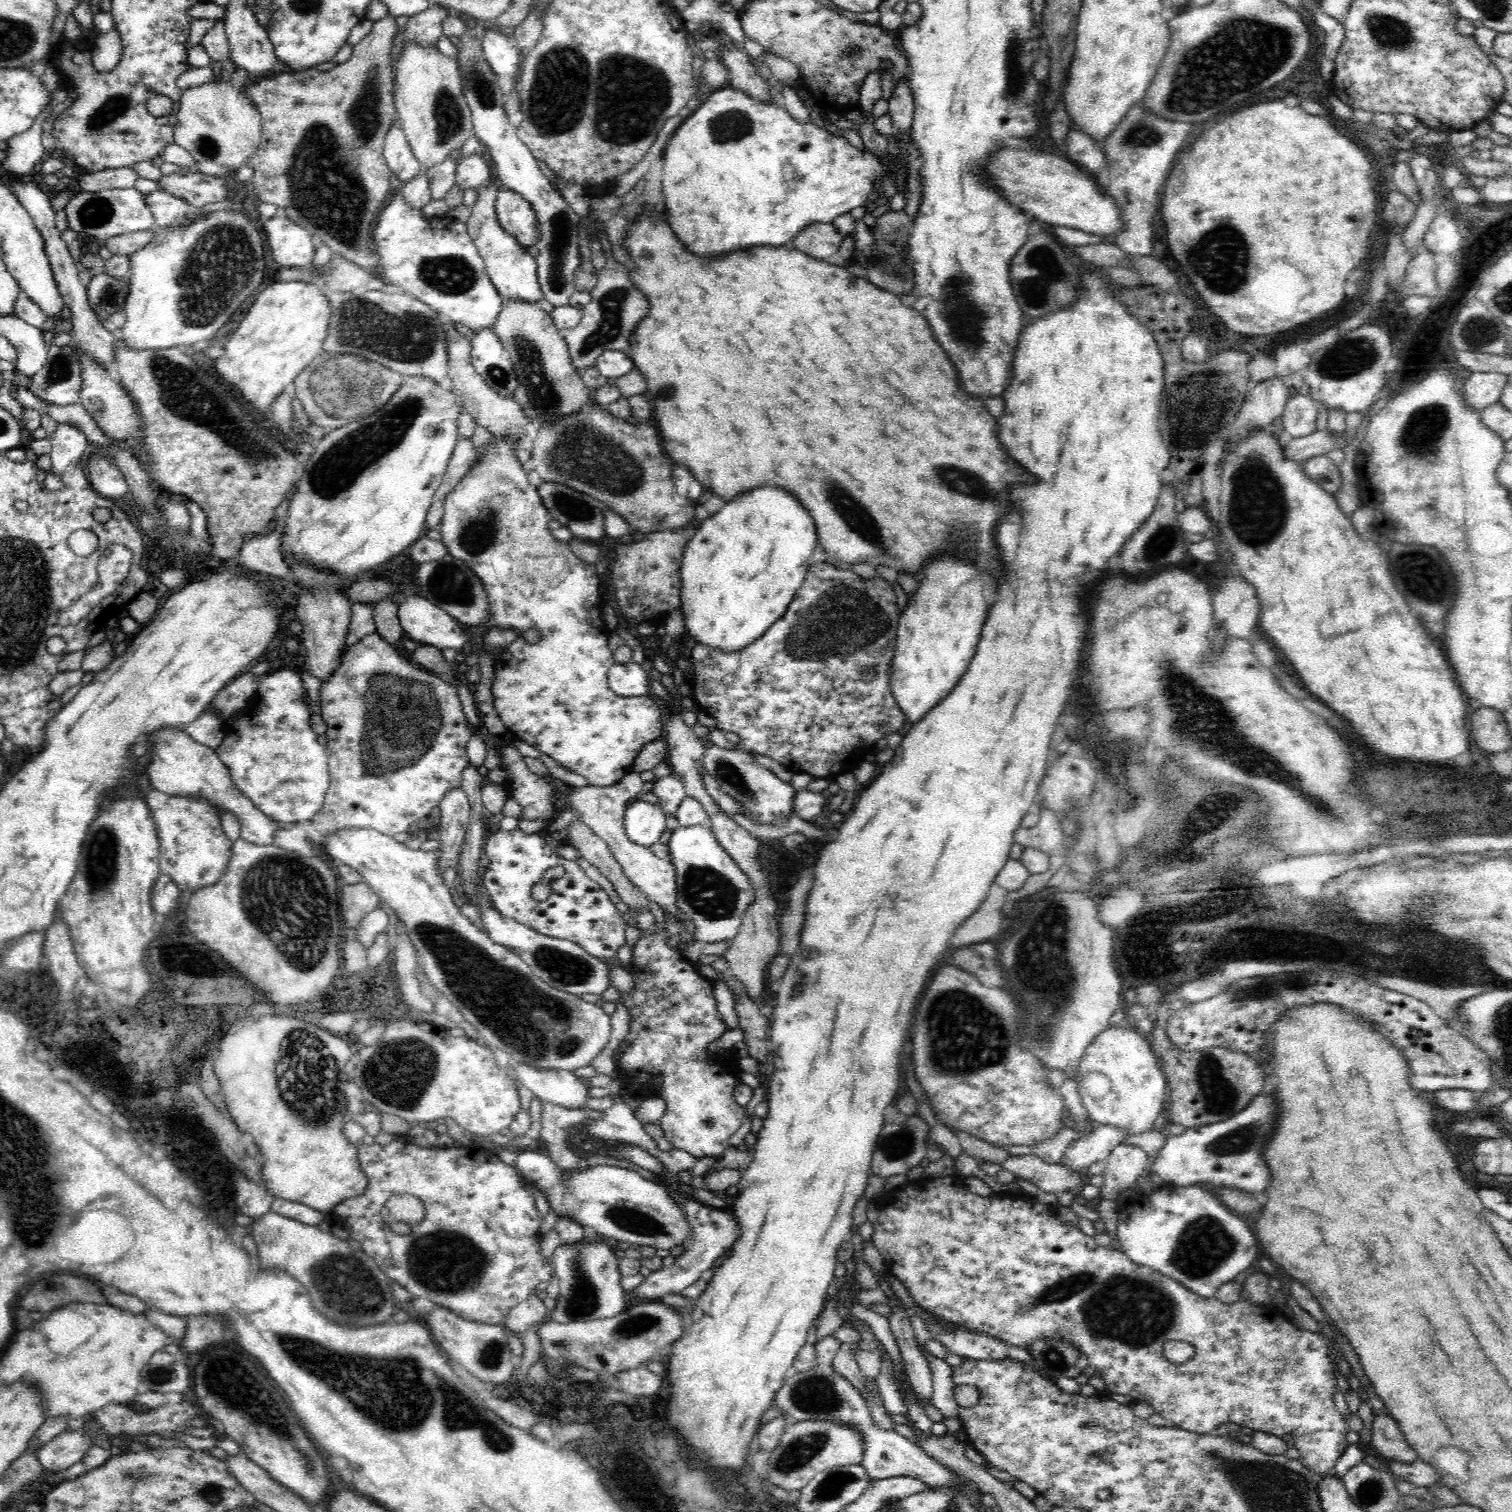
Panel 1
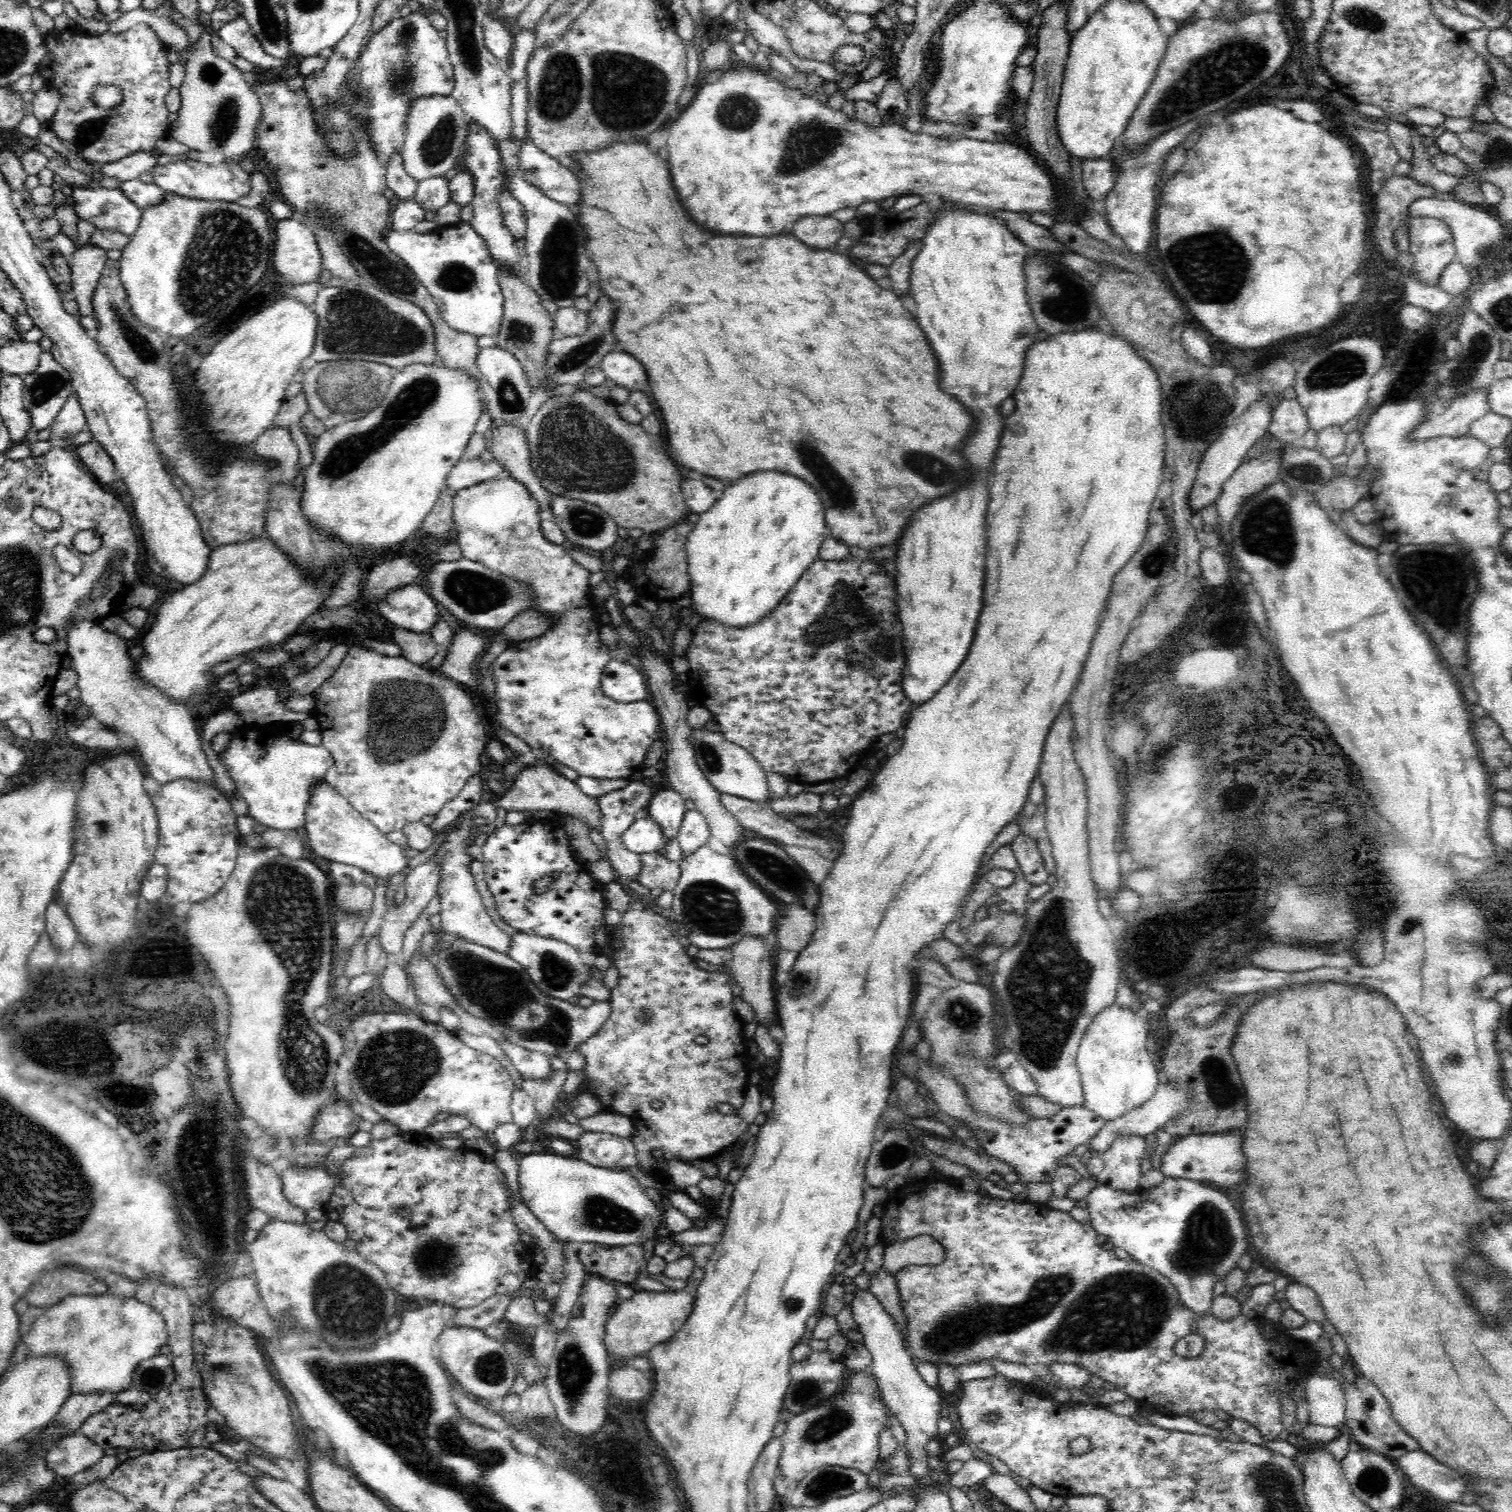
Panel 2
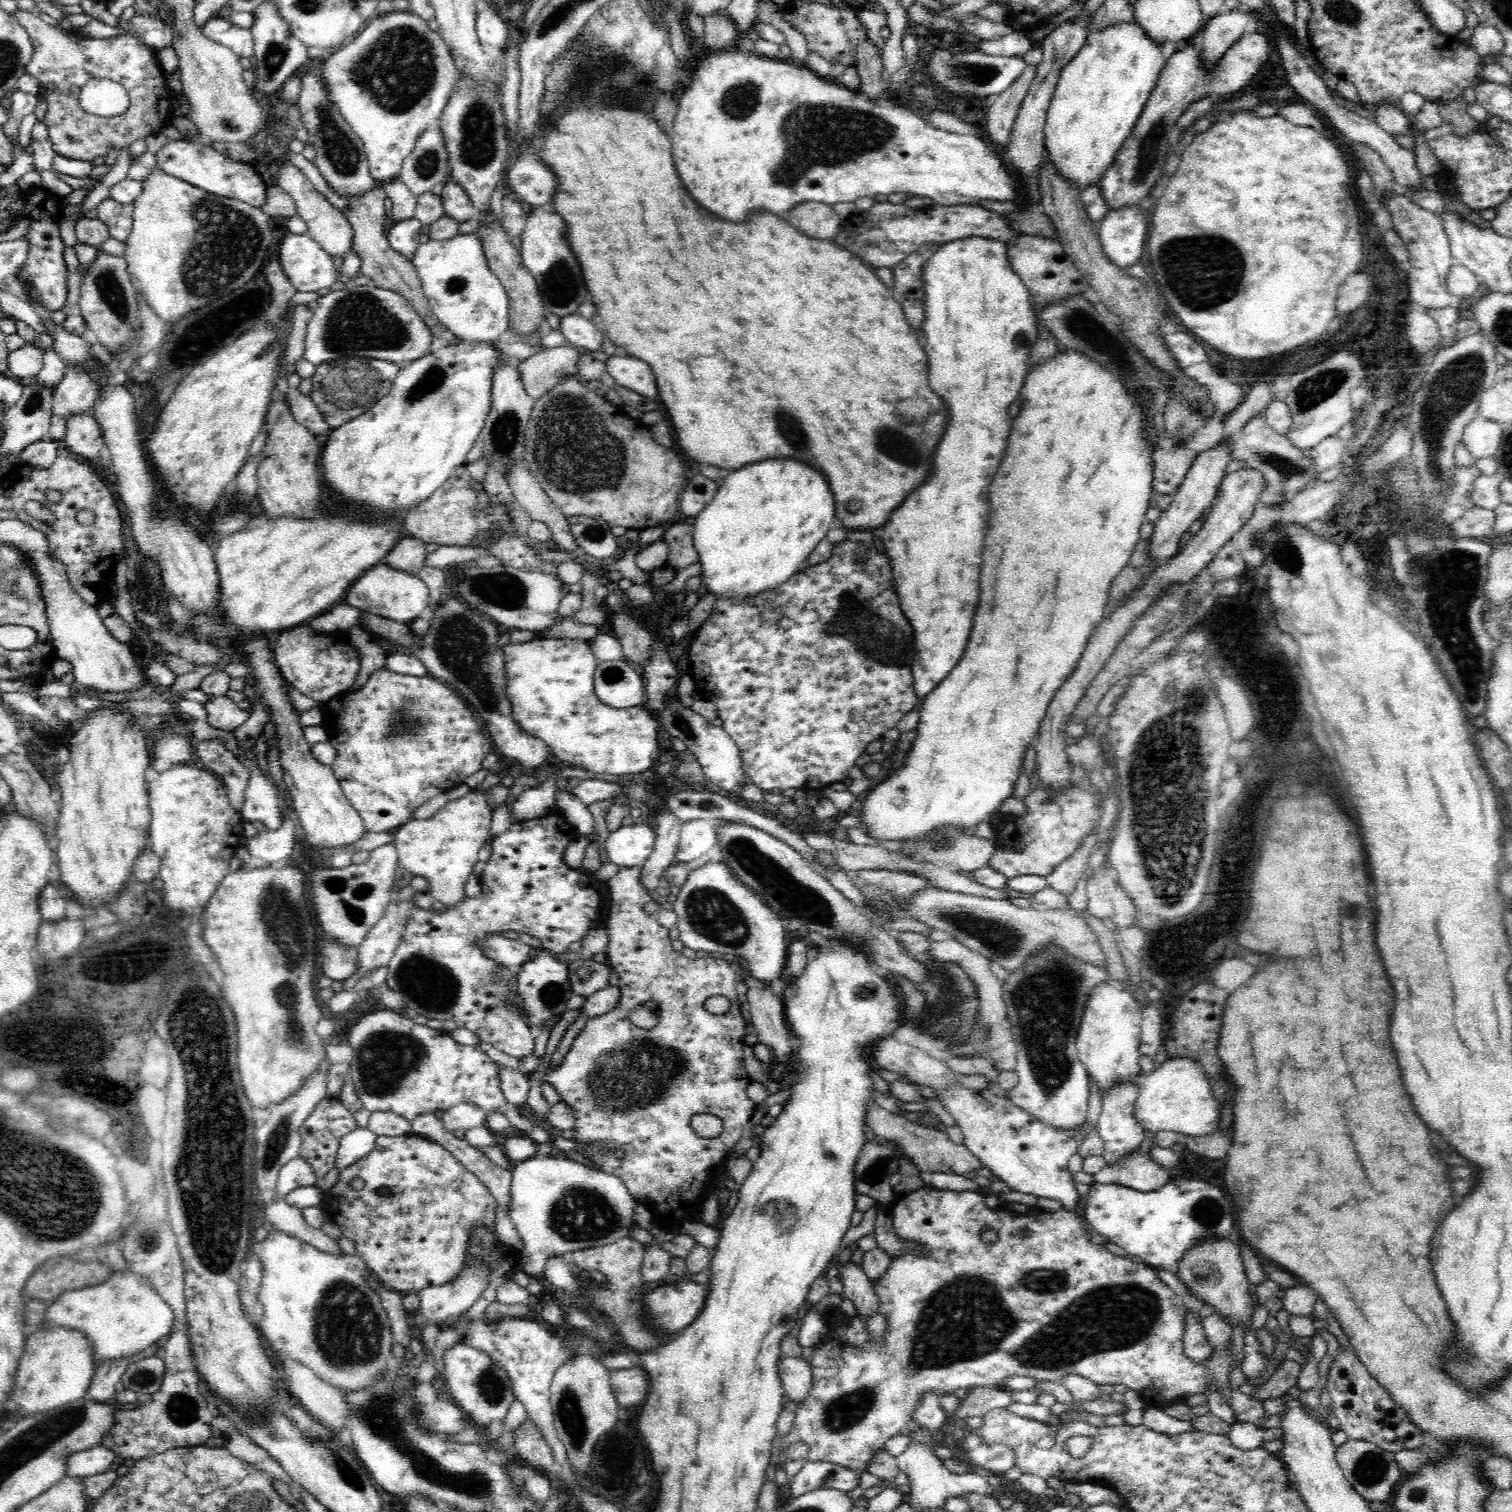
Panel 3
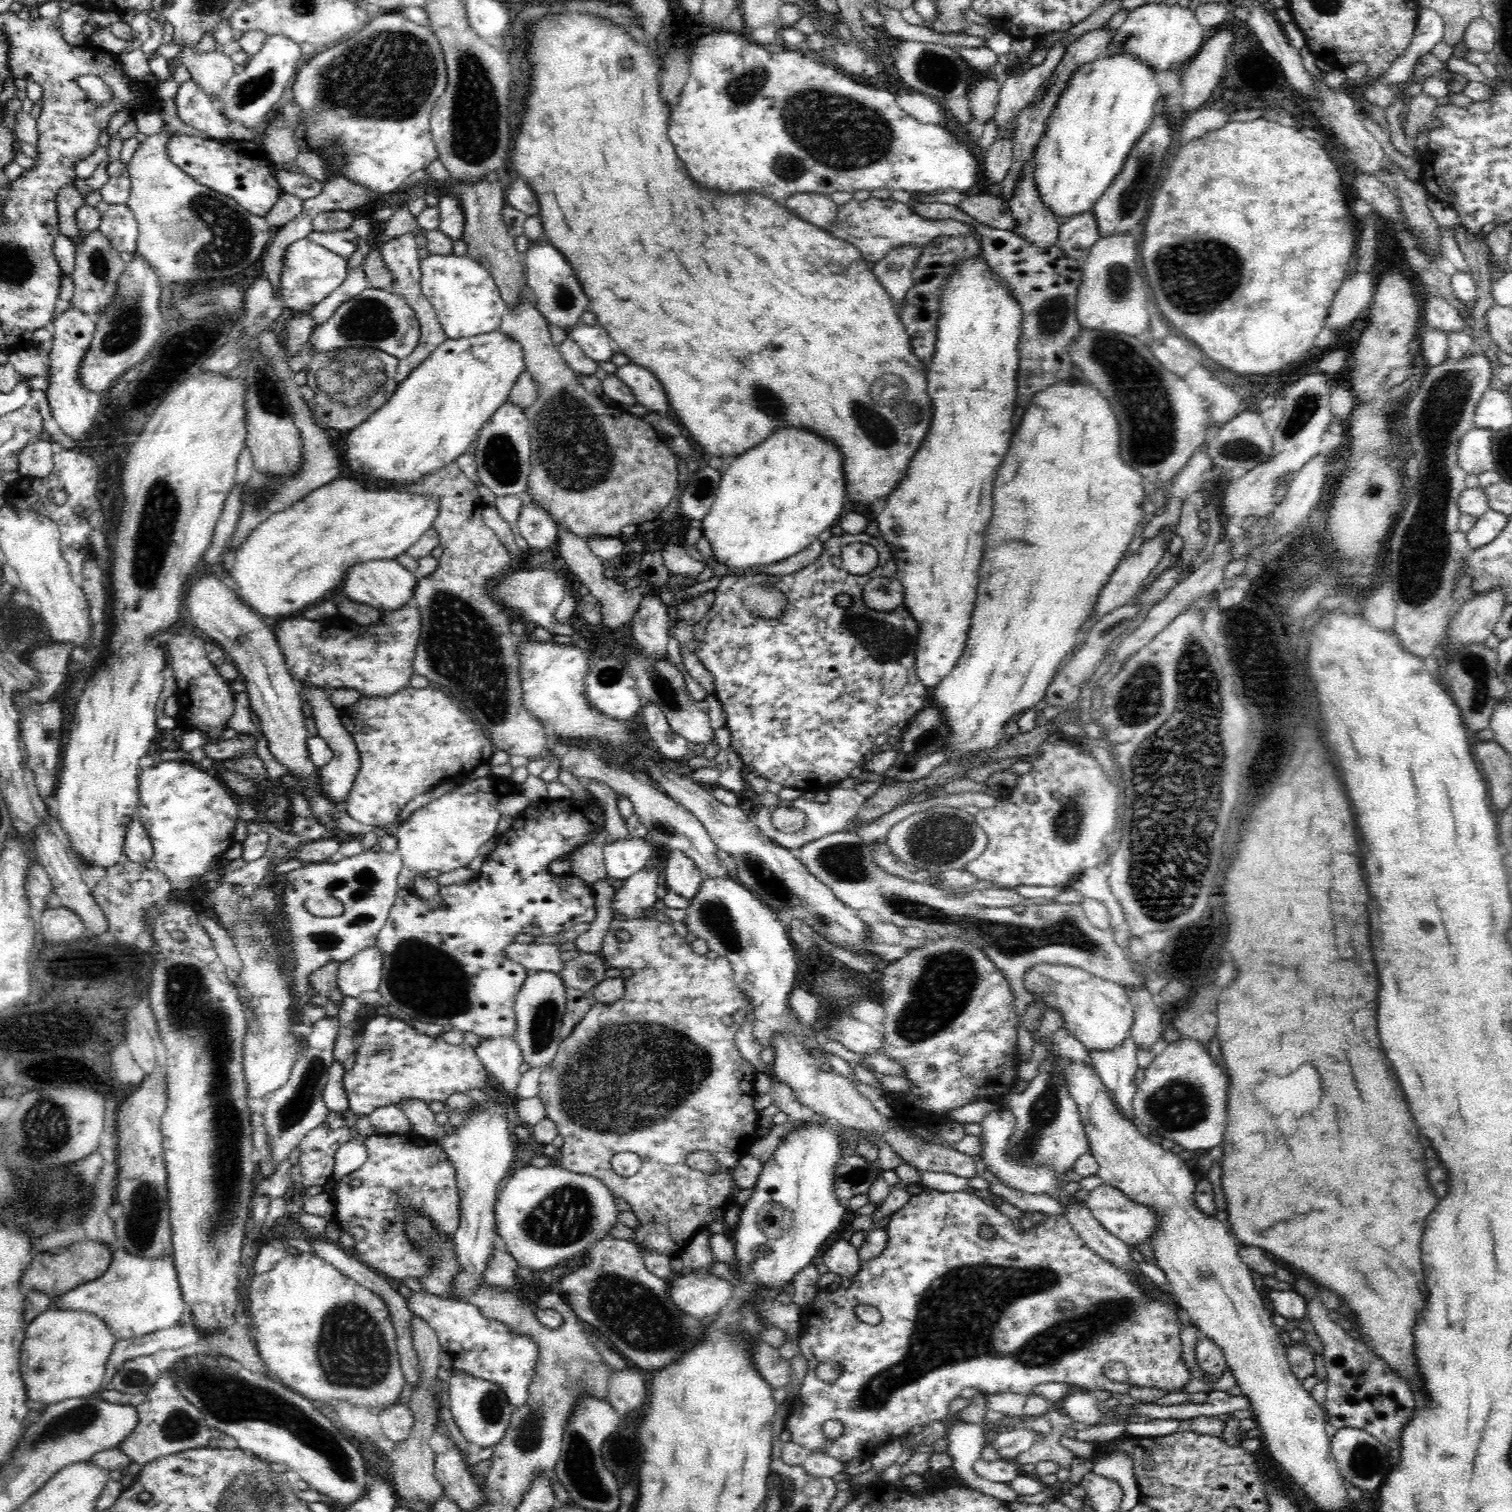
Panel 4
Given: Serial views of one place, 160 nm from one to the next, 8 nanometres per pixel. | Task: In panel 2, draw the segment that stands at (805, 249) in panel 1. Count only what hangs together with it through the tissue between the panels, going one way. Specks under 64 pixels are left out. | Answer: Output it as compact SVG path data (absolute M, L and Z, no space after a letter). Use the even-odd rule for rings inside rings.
M804 216L790 227L793 236L816 250L835 250L843 223L830 216Z

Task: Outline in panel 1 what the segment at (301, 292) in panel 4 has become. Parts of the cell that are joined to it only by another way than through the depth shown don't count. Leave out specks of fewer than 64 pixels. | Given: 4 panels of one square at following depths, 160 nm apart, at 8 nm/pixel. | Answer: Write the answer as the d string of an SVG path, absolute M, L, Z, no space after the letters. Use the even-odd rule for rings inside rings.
M281 214L262 222L273 259L281 268L310 268L317 239Z

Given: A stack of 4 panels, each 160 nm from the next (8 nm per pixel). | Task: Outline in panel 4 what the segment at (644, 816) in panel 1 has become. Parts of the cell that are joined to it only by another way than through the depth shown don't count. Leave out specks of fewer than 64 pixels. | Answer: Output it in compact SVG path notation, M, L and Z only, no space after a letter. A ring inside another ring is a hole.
M648 837L608 841L603 846L606 876L625 881L635 872L640 872L655 856L655 851L656 847Z

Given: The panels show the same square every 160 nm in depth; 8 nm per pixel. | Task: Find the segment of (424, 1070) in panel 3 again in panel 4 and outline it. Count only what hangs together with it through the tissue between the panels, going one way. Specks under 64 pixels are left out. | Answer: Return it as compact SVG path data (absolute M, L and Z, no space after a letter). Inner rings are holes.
M392 1015L372 1017L366 1022L361 1036L364 1042L355 1050L355 1063L342 1078L348 1093L349 1110L353 1113L367 1116L376 1108L400 1106L408 1100L445 1103L454 1093L493 1089L489 1071L476 1056L476 1049L466 1041L448 1044L442 1034L434 1037L420 1034L410 1024Z

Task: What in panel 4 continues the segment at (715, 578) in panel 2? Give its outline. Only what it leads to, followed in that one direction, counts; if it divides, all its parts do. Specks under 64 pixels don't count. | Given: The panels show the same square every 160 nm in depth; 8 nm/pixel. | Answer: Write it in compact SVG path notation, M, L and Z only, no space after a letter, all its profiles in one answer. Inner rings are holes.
M796 428L780 430L772 434L766 444L760 444L752 448L752 452L736 458L721 475L714 502L701 520L703 536L712 547L712 563L725 564L740 575L750 568L778 564L808 548L821 532L837 524L844 510L847 492L843 460L838 448L828 444L824 438Z

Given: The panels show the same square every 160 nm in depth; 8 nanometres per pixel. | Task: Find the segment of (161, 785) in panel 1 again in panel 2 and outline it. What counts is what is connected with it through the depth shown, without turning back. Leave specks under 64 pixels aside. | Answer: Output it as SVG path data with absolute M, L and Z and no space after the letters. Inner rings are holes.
M77 621L68 636L71 666L78 676L79 702L92 709L105 728L127 734L134 739L134 748L140 753L149 776L160 784L186 778L213 784L214 770L202 750L202 739L187 705L171 700L160 689L146 685L138 677L137 662L130 658L127 641L102 628L102 622Z

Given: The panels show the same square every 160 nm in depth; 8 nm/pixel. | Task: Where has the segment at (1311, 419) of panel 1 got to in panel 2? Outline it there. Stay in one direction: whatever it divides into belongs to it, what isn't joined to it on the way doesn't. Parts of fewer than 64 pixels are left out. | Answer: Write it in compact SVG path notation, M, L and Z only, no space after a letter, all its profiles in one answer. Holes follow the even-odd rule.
M1277 399L1268 432L1283 443L1299 443L1309 428L1306 411L1296 399Z

